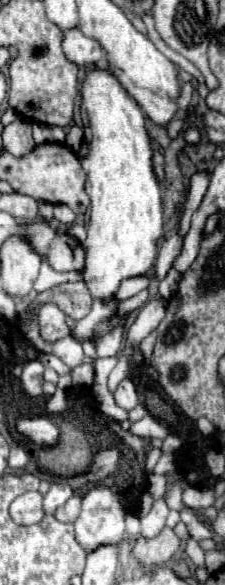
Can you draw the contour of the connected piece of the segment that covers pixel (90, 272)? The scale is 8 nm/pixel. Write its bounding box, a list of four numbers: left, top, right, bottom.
[79,70,163,300]

